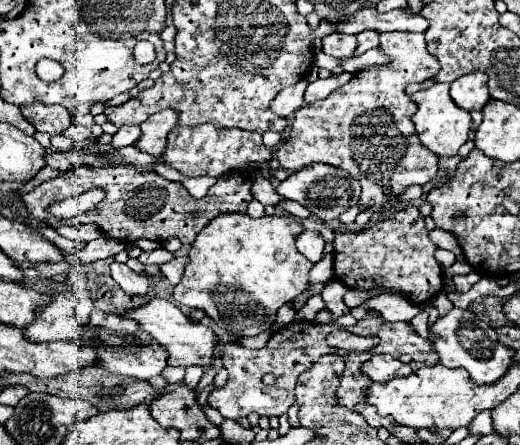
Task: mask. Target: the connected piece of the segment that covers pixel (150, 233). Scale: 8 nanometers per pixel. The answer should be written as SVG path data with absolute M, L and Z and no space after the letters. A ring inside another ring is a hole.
M114 165L114 167L106 167L106 169L96 169L96 171L88 169L88 167L86 169L80 167L76 171L62 173L58 179L52 179L52 181L46 181L46 183L34 187L32 191L20 195L20 201L24 203L26 211L34 219L38 219L54 229L60 225L78 225L82 221L90 221L90 223L96 223L108 237L114 237L114 239L120 239L126 243L134 243L138 239L166 241L170 237L176 237L182 243L190 245L194 241L194 235L198 235L198 231L202 227L206 227L206 223L210 223L210 219L214 215L234 213L234 211L244 213L252 199L250 185L252 185L252 181L248 175L230 173L230 175L218 177L216 185L210 187L206 197L194 199L182 183L168 181L154 171L138 171L136 167L130 167L130 165ZM94 185L104 187L104 191L108 193L98 207L94 207L74 219L66 219L66 221L58 221L46 213L46 207L50 203L66 199L66 197L76 197L76 195L84 193L86 189L92 189Z

